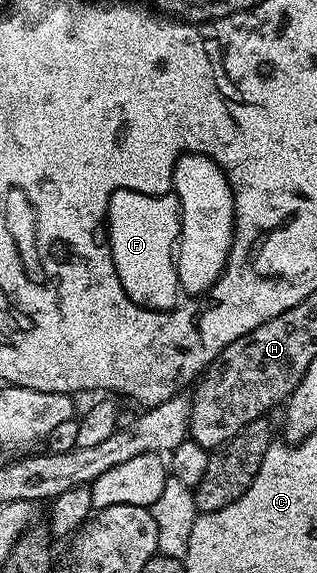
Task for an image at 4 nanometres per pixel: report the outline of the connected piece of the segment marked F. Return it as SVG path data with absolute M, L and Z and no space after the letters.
M120 187L111 194L107 210L107 241L117 277L127 296L152 311L170 311L179 306L181 290L176 267L179 242L179 199L174 193L146 195Z

